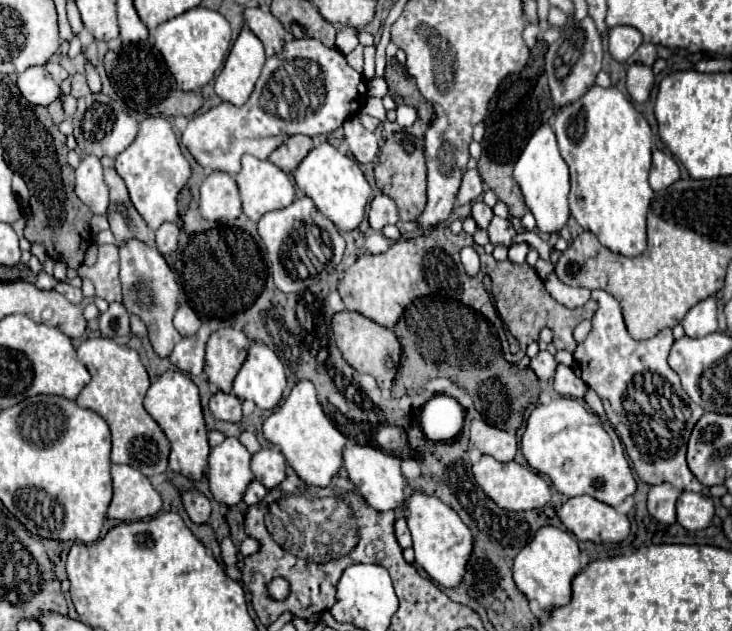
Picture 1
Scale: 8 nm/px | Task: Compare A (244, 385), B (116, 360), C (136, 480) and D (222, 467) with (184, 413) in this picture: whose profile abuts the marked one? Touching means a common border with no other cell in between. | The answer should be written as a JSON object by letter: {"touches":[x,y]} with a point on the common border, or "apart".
{"A":"apart","B":{"touches":[157,424]},"C":"apart","D":{"touches":[208,462]}}

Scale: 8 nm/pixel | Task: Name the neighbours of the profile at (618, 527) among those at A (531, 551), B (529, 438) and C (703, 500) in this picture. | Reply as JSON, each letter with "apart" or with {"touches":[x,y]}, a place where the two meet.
{"A":{"touches":[570,532]},"B":{"touches":[593,498]},"C":"apart"}

